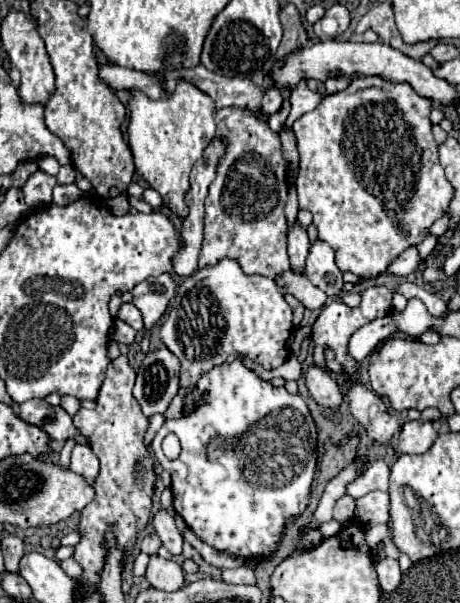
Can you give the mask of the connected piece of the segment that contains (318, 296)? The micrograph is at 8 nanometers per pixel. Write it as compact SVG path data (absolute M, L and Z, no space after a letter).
M285 272L283 276L279 276L277 286L283 294L293 294L309 310L317 310L327 302L327 294L313 286L303 274Z

